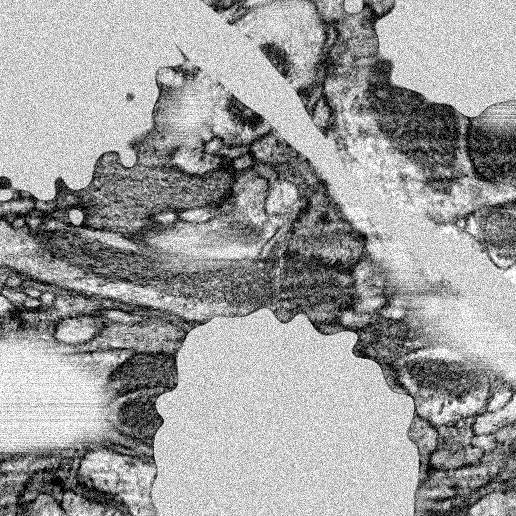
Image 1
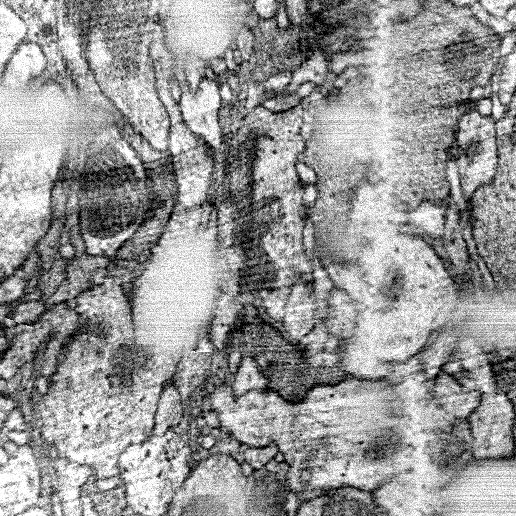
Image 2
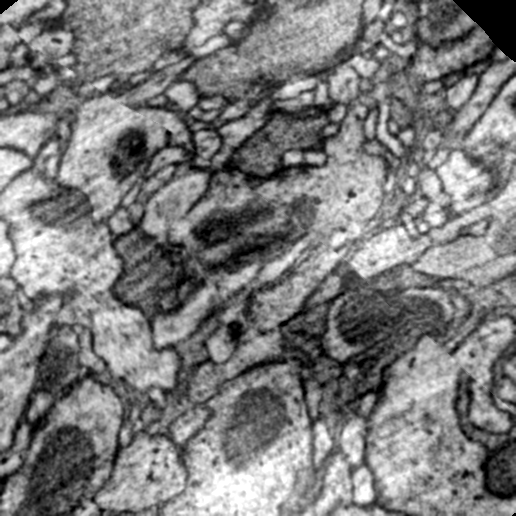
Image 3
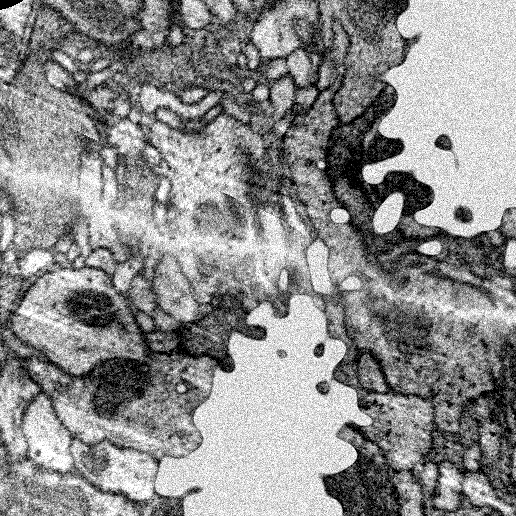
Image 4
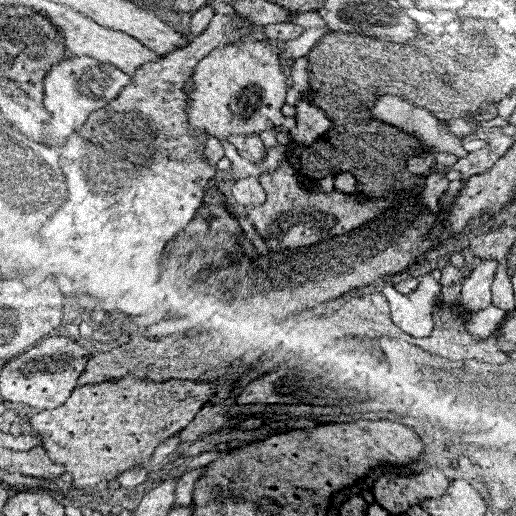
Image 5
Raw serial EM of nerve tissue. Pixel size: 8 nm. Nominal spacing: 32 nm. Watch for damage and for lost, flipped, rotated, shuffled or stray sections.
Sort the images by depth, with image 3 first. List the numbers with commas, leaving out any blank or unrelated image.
3, 4, 2, 5, 1

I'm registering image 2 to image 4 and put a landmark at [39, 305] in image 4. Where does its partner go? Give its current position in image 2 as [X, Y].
[426, 280]

